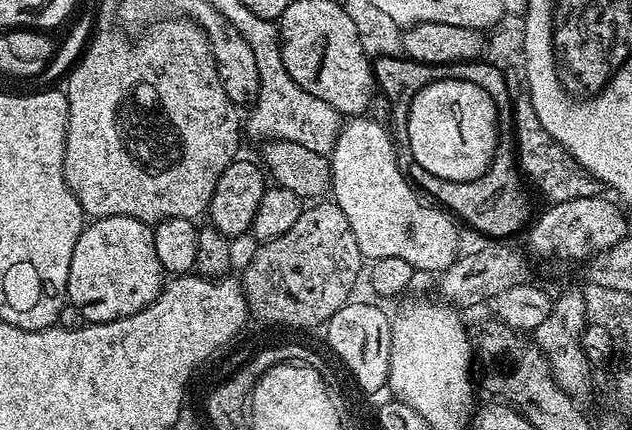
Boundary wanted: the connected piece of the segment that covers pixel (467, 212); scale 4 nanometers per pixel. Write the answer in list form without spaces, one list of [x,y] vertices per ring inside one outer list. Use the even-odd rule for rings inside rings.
[[[497,149],[491,168],[473,182],[451,182],[442,180],[433,174],[420,172],[417,173],[417,178],[414,178],[415,185],[433,203],[439,204],[449,215],[455,216],[461,223],[464,221],[466,225],[473,226],[478,233],[489,234],[492,237],[489,239],[492,240],[511,239],[508,238],[511,234],[518,233],[520,229],[523,231],[529,225],[533,214],[532,206],[528,203],[529,191],[526,189],[525,179],[518,169],[518,162],[513,151],[508,150]]]

